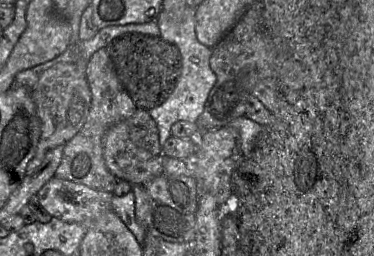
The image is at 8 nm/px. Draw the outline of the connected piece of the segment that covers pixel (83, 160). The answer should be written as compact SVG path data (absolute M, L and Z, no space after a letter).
M100 48L87 61L86 77L91 92L91 107L80 131L63 146L63 155L55 177L86 185L92 189L113 192L118 179L109 171L103 155L103 138L114 124L128 119L137 107L117 70L112 48Z

